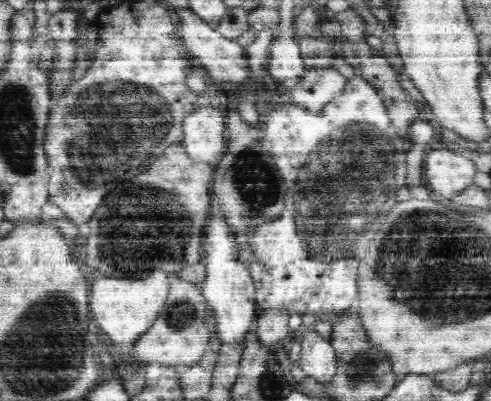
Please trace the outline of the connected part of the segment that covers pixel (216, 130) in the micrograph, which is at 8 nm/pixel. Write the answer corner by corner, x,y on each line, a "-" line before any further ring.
210,104
199,106
183,120
183,132
183,144
186,146
188,155
192,156
194,161
212,162
218,154
222,154
228,148
224,144
224,141
227,141
226,109
224,107
214,108

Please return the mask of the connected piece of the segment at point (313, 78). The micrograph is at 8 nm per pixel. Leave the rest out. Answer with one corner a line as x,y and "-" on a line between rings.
310,68
295,89
290,90
292,103
299,102
310,110
318,110
324,102
344,90
346,84
348,78
336,68

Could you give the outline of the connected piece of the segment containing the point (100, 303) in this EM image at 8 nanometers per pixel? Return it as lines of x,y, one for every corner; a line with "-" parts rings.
154,271
147,278
144,279
126,279
122,278
106,278
106,276
98,276
92,282
92,288
89,288
90,310
92,310
92,317
96,320
104,334
112,338
114,344
120,346
133,347
138,342
138,339
145,334
146,331
154,324
160,312
166,304
168,296
169,280
171,273
164,271

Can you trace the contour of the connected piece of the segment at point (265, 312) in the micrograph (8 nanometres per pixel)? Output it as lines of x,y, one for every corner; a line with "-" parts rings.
285,306
264,308
258,313
255,331
264,344
276,344
291,335
290,317
294,316

